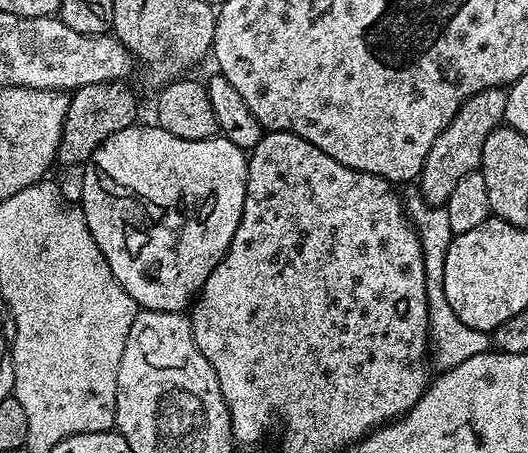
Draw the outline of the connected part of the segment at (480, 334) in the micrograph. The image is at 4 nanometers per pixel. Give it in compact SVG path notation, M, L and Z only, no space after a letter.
M420 190L404 192L405 213L410 223L417 229L421 237L423 249L423 265L427 277L427 301L429 302L429 349L431 363L438 372L449 371L455 365L463 365L470 357L479 357L479 353L490 350L491 335L488 331L471 329L471 325L463 325L459 317L455 317L455 309L451 309L451 301L447 301L447 293L443 289L443 265L447 261L447 249L453 240L451 221L447 221L444 207L431 205Z

